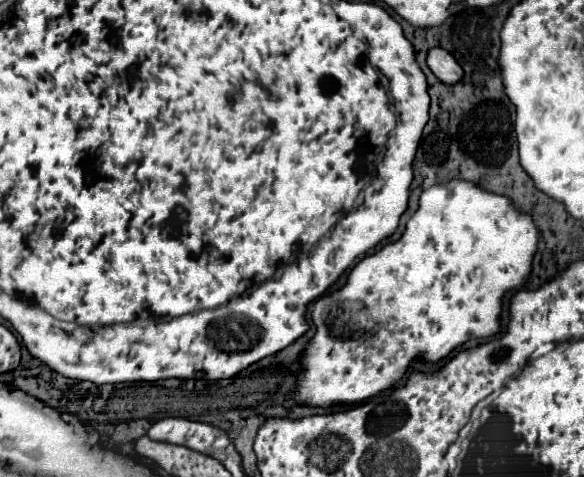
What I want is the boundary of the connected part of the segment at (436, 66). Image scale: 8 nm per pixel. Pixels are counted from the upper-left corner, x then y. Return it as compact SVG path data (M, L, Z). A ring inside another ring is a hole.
M432 48L428 52L426 62L428 62L430 70L436 74L436 78L444 84L456 84L456 82L460 82L460 78L464 78L462 66L444 48Z

